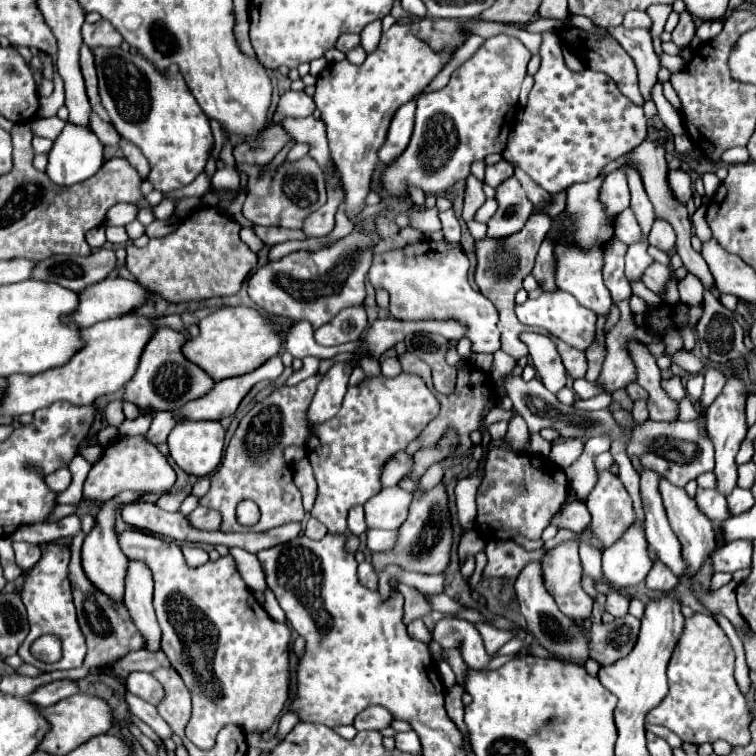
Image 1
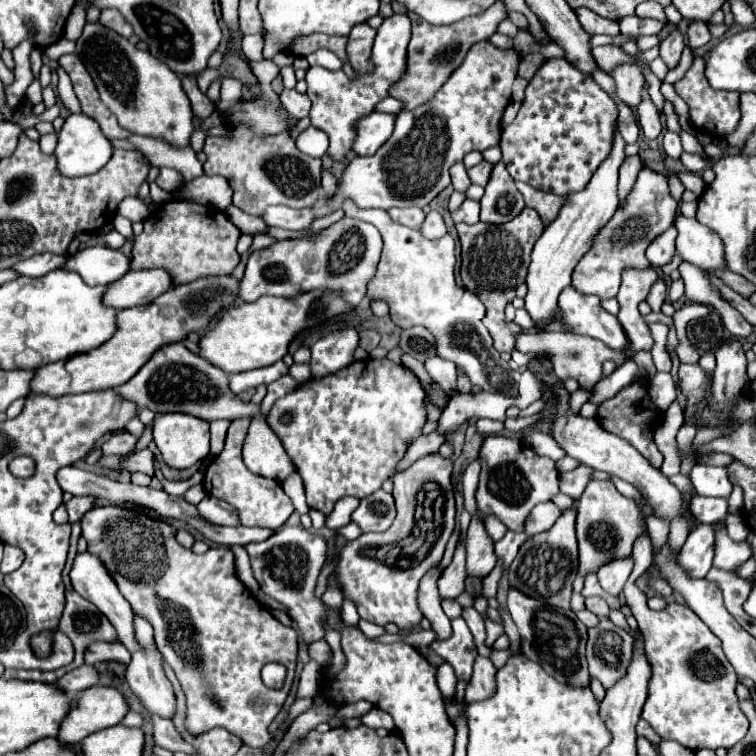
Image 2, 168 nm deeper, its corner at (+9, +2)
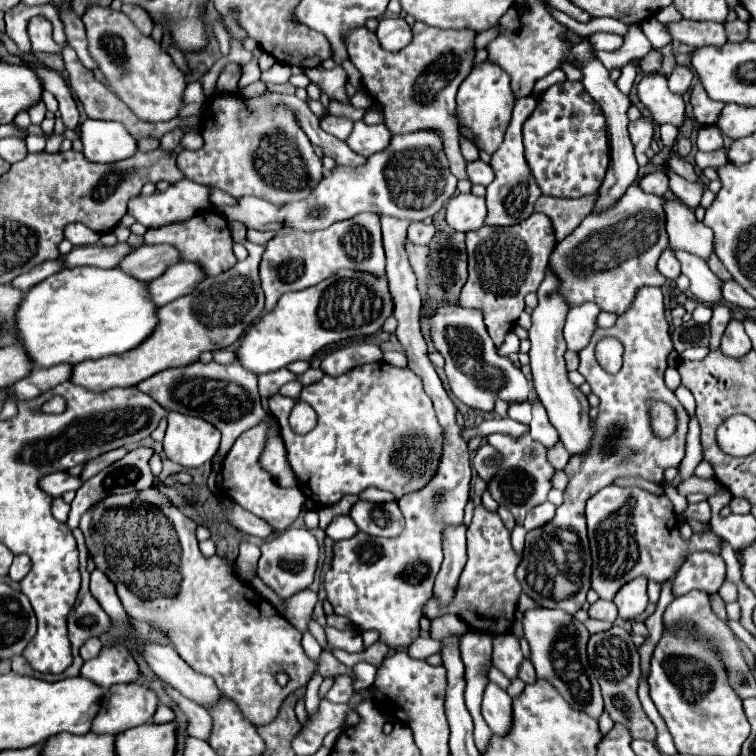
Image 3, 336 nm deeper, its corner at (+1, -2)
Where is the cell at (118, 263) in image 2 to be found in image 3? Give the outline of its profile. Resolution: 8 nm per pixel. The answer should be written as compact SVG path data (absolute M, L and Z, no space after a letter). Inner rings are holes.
M159 244L159 246L139 246L135 252L127 254L119 268L125 270L129 276L135 276L137 280L149 282L157 276L161 276L169 266L179 262L179 254L173 246Z

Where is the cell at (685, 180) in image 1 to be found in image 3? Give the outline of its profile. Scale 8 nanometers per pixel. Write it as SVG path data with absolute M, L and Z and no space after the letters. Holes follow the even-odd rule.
M633 184L615 208L601 216L589 214L571 236L555 246L549 266L561 278L561 290L571 306L595 302L605 312L623 314L637 288L665 284L665 276L657 270L657 260L669 244L663 204L663 196L647 194Z

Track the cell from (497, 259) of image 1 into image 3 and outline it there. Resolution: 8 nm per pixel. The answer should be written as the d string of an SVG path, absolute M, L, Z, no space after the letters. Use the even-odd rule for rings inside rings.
M539 212L515 226L483 226L467 232L469 278L461 290L459 304L483 310L485 326L497 348L505 342L505 334L515 326L519 314L523 312L525 294L539 288L555 244L553 224Z

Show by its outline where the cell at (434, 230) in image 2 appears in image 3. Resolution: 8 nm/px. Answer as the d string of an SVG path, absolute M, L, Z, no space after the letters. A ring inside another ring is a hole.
M413 222L409 226L407 238L415 244L429 244L435 238L435 226L431 222Z

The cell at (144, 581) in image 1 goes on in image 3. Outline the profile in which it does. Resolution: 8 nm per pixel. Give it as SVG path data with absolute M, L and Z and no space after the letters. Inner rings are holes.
M163 682L163 690L177 704L177 708L187 716L187 734L207 740L207 736L211 732L211 716L207 714L207 710L203 706L195 704L193 700L179 696L179 692L175 692L175 688L171 688L171 686L167 686L167 682Z

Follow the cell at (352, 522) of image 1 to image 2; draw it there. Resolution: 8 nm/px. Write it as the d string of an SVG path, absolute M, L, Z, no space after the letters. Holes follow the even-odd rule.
M343 496L343 498L339 498L337 504L333 506L331 514L327 514L325 526L331 528L331 530L337 530L343 524L349 524L351 522L351 514L353 514L353 510L357 506L359 506L359 498L355 498L355 496Z

